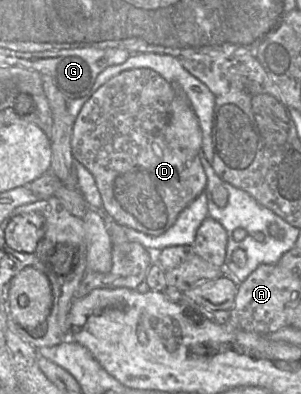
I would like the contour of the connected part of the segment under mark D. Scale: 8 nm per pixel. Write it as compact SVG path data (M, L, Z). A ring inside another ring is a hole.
M149 69L126 70L93 92L76 116L71 137L72 154L93 175L103 210L122 226L148 235L162 235L179 214L207 188L199 153L170 145L165 138L171 102L177 88Z

